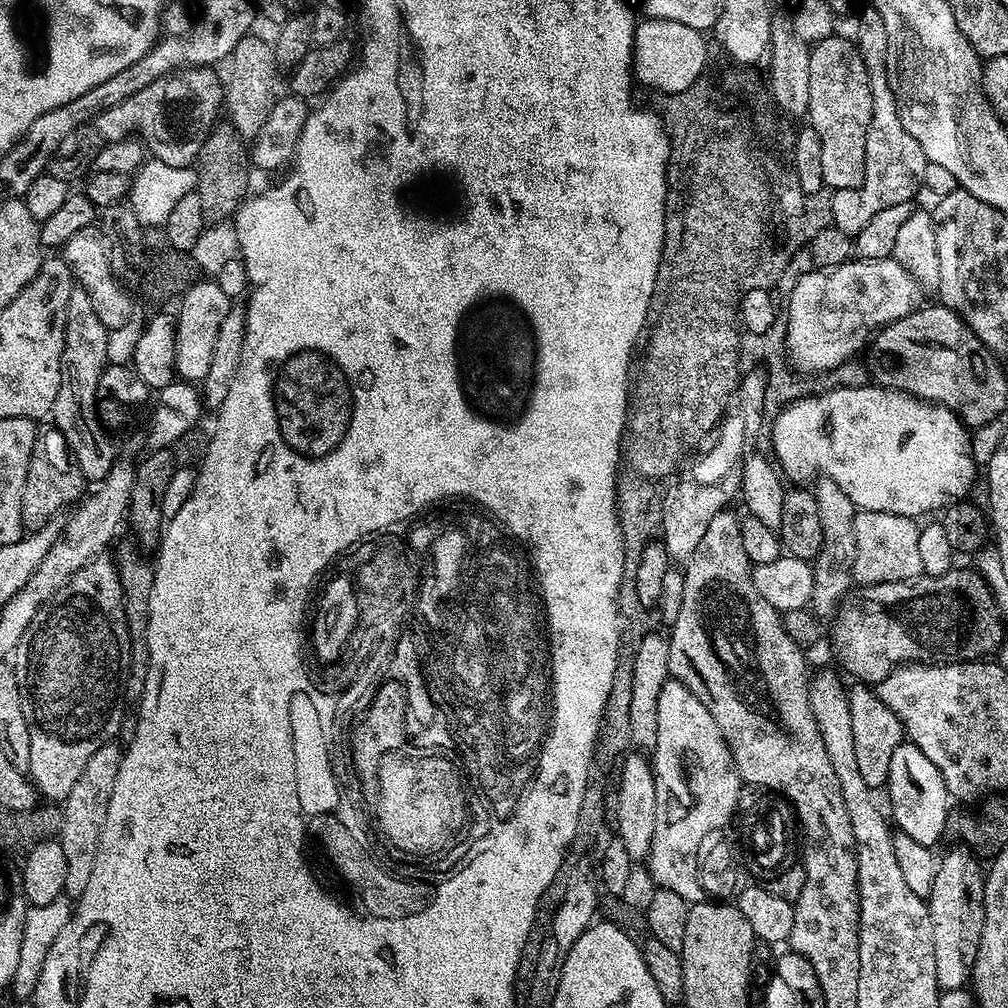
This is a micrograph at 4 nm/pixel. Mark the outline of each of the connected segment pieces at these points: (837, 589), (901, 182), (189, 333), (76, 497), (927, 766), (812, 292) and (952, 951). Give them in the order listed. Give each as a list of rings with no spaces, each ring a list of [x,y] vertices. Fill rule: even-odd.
[[[827,478],[815,481],[814,491],[818,502],[818,518],[822,522],[822,550],[818,550],[816,559],[811,561],[812,573],[814,574],[814,590],[810,611],[817,618],[831,618],[835,616],[837,608],[845,596],[853,587],[852,567],[854,566],[854,554],[856,553],[856,539],[854,538],[854,518],[857,507],[838,486],[838,482]]]
[[[879,26],[873,28],[860,28],[854,35],[854,43],[859,48],[866,74],[870,78],[870,98],[872,99],[872,117],[870,118],[870,130],[866,130],[866,162],[864,163],[864,181],[857,188],[835,190],[832,196],[832,220],[831,223],[838,230],[855,234],[879,214],[890,206],[898,206],[898,202],[915,201],[916,191],[924,184],[924,175],[930,171],[930,165],[926,154],[922,154],[922,146],[918,146],[916,139],[909,134],[906,126],[902,126],[902,118],[898,118],[898,106],[894,94],[890,90],[890,82],[886,78],[886,34]]]
[[[204,278],[192,285],[179,297],[180,312],[176,317],[176,362],[175,375],[184,382],[202,382],[210,370],[214,358],[214,342],[218,339],[218,328],[222,318],[234,307],[233,301],[217,286],[215,279]]]
[[[53,426],[37,431],[26,482],[22,486],[22,522],[28,532],[37,532],[57,519],[67,504],[75,505],[85,495],[86,481],[80,474],[73,453],[59,430]]]
[[[910,742],[902,743],[894,755],[890,757],[890,774],[886,785],[888,800],[892,803],[890,820],[899,831],[905,832],[914,842],[922,842],[922,846],[932,848],[943,838],[950,824],[950,797],[946,790],[946,782],[942,782],[942,774],[938,774],[938,766],[918,750]]]
[[[891,256],[877,260],[853,258],[842,266],[811,271],[797,278],[786,308],[791,317],[786,352],[804,374],[828,372],[846,363],[881,328],[910,315],[921,303],[920,285]]]
[[[955,846],[945,856],[939,857],[938,874],[934,874],[934,886],[926,897],[930,914],[930,934],[934,934],[934,974],[938,974],[938,986],[943,991],[958,990],[971,981],[972,967],[982,942],[984,925],[984,878],[985,869],[980,868],[977,853],[967,846]]]

